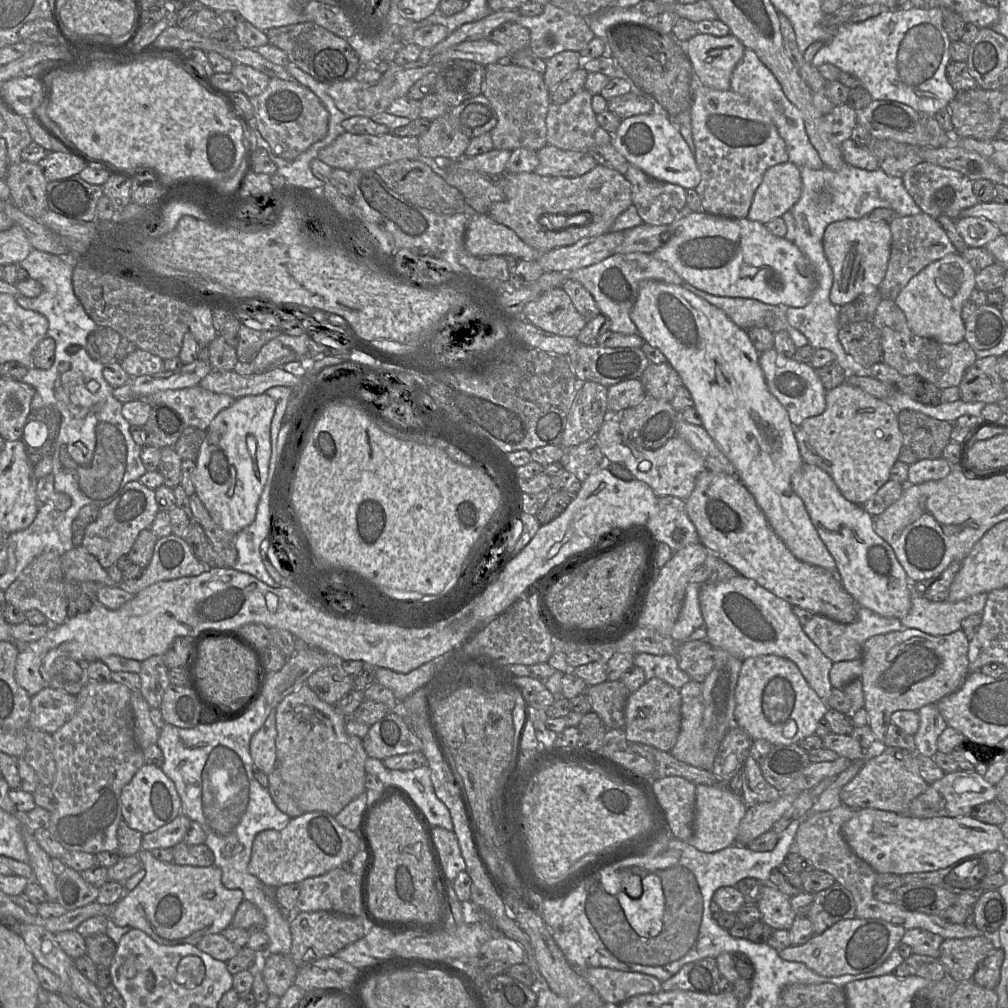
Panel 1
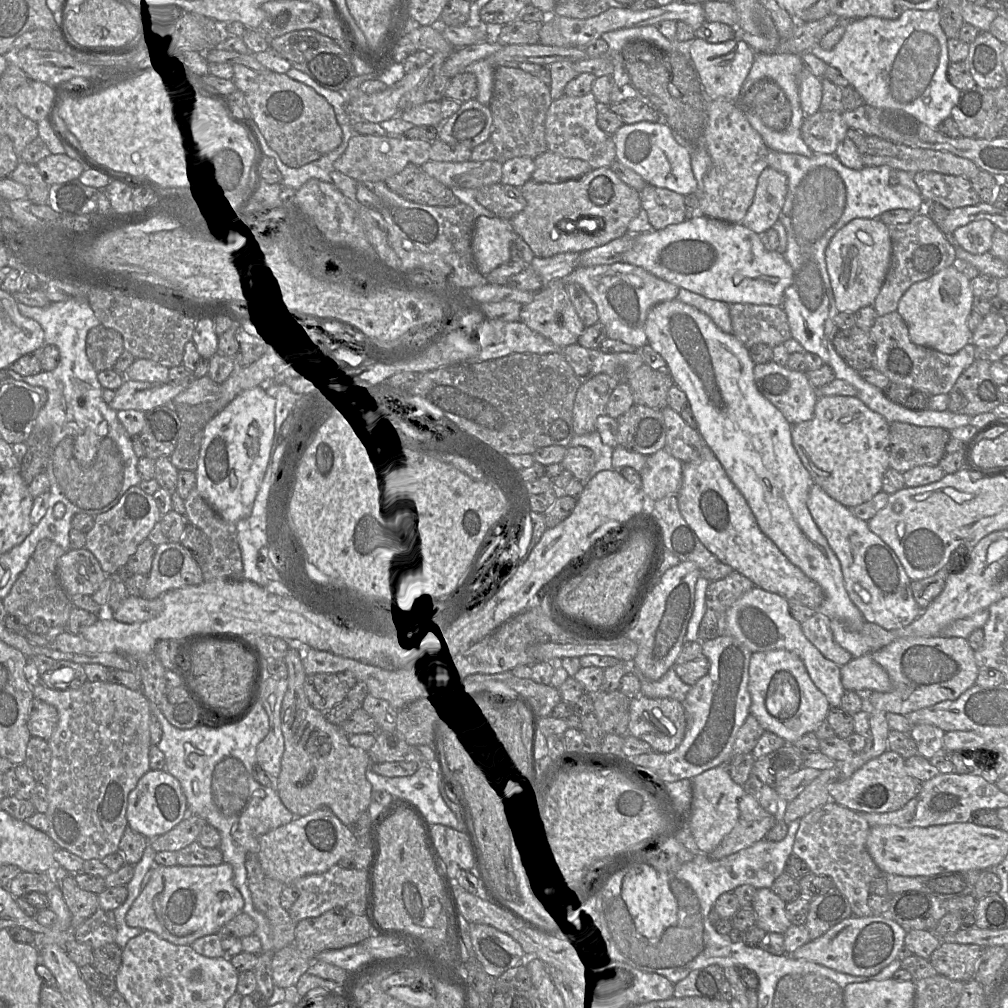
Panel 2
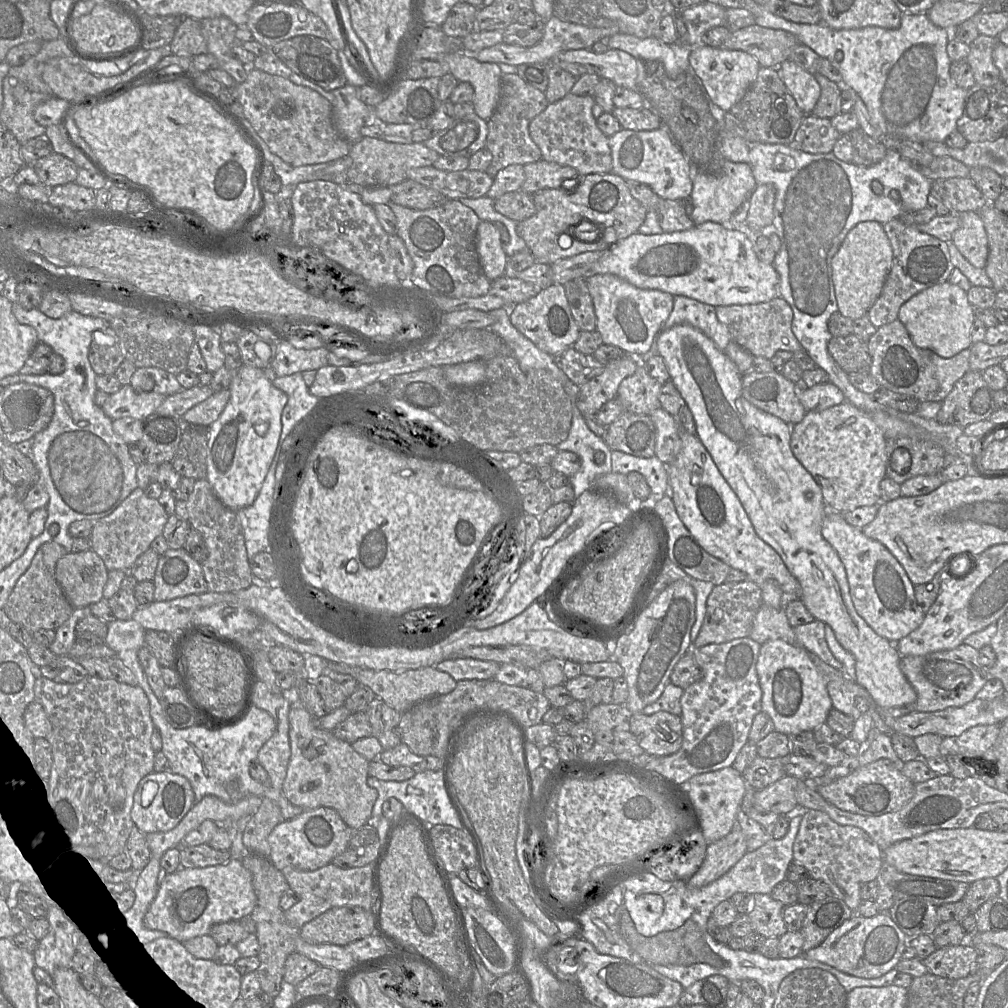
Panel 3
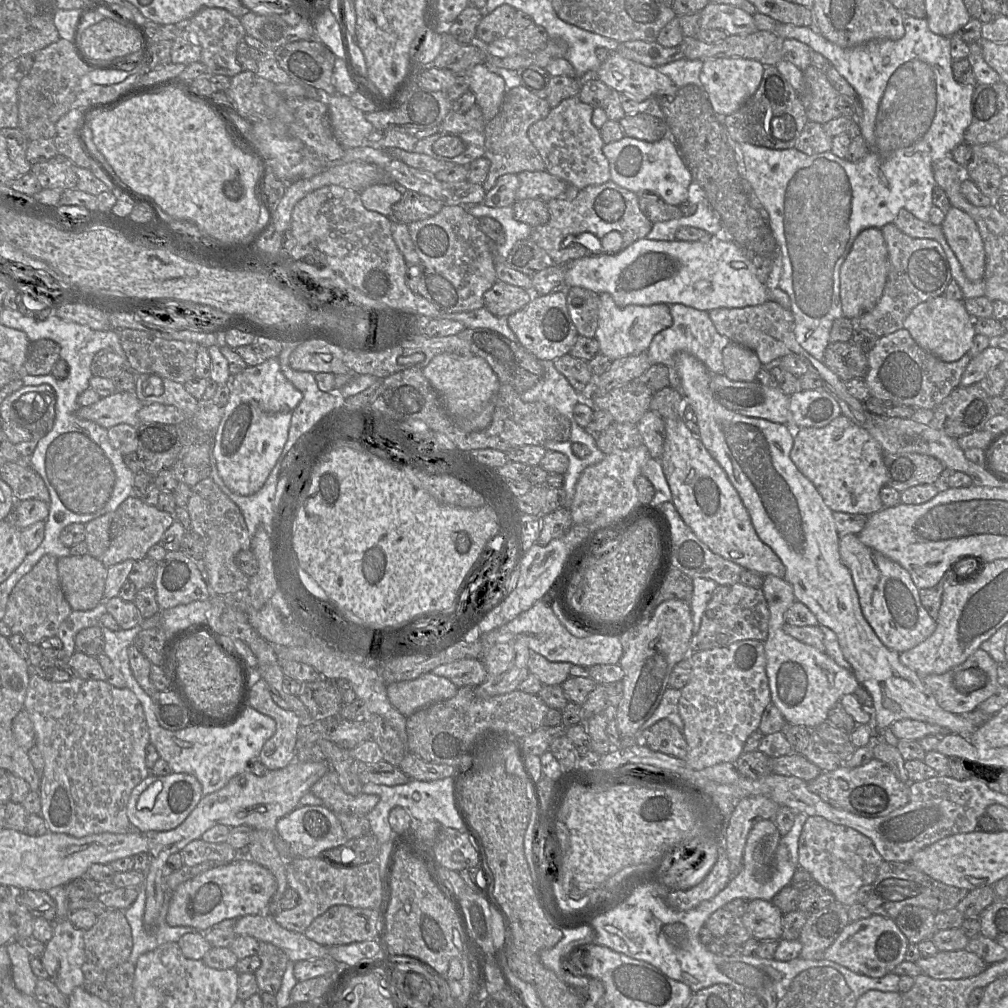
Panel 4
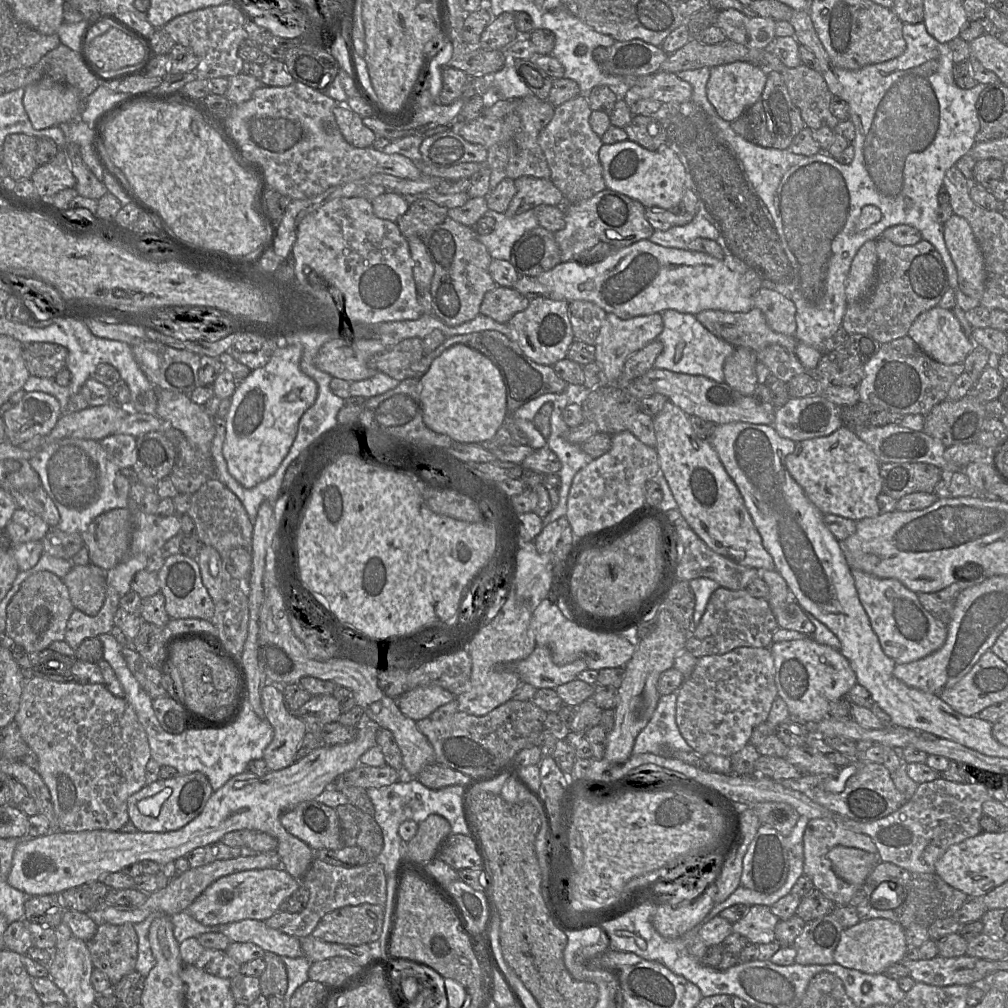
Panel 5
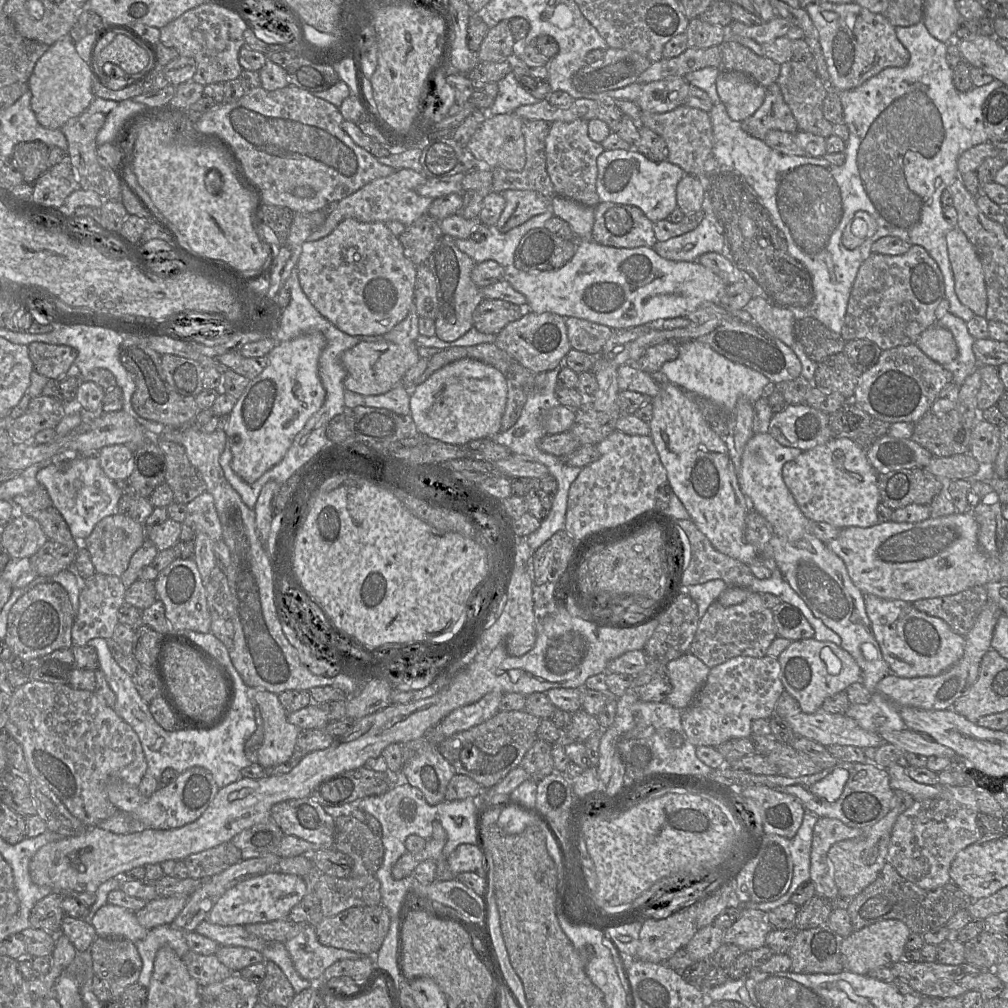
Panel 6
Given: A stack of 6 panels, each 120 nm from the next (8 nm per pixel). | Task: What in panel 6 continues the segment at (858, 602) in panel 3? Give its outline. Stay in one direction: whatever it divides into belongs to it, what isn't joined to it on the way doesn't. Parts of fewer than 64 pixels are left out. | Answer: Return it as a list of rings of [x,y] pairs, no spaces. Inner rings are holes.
[[[864,595],[865,609],[874,636],[890,672],[902,678],[937,676],[963,656],[965,637],[955,633],[938,617],[918,611],[912,603]]]

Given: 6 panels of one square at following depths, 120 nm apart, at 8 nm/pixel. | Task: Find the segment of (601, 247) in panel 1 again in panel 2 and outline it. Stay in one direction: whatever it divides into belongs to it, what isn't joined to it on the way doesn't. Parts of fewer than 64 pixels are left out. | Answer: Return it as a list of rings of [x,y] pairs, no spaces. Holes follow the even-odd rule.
[[[566,252],[556,254],[552,257],[548,258],[538,258],[534,257],[529,265],[535,273],[541,278],[543,281],[543,286],[546,282],[550,282],[551,280],[562,280],[562,278],[569,275],[579,266],[579,257],[581,253],[575,252]]]

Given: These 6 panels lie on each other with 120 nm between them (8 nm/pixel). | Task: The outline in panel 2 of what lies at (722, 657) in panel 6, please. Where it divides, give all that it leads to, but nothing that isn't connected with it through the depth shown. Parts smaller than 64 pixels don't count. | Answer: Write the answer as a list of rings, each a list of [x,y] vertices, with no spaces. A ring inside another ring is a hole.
[[[737,571],[710,582],[706,590],[706,611],[699,626],[698,641],[727,635],[727,610],[754,586],[749,578]]]

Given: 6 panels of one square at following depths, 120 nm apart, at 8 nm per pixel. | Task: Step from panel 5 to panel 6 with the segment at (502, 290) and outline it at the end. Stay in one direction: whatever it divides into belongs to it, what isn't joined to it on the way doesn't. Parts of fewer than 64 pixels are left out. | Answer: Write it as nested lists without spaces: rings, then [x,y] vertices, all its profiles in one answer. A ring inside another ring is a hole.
[[[482,299],[472,316],[473,327],[484,334],[498,334],[508,323],[519,319],[525,310],[504,300]]]

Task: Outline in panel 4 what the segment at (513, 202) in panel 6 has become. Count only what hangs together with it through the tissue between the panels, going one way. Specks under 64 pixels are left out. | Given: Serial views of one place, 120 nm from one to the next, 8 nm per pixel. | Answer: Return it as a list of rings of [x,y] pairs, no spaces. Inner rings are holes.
[[[523,171],[518,174],[519,188],[516,201],[539,199],[548,202],[552,199],[566,199],[569,185],[566,181],[544,171]]]

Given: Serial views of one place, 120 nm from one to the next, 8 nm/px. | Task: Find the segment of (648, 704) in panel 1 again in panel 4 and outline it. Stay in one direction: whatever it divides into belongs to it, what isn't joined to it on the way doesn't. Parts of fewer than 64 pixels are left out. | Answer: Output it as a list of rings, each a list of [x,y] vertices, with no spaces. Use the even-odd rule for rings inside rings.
[[[662,719],[640,733],[640,740],[650,749],[685,759],[688,751],[683,733],[667,719]]]

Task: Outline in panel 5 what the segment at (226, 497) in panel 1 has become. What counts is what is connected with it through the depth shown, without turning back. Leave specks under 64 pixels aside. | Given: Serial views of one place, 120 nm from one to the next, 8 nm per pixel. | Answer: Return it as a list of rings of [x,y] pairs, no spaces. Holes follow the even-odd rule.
[[[301,344],[277,348],[265,366],[252,370],[237,385],[230,398],[229,412],[225,418],[226,435],[222,451],[229,473],[245,488],[252,488],[274,474],[295,439],[301,416],[315,402],[317,384],[301,371],[301,357]]]

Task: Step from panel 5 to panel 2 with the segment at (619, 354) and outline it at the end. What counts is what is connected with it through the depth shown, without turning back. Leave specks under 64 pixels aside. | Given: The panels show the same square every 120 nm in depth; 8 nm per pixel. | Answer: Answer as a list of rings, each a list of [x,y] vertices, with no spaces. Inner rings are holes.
[[[624,262],[577,267],[569,275],[562,278],[562,281],[565,285],[567,283],[579,284],[585,290],[596,306],[598,319],[606,329],[607,338],[620,340],[636,348],[641,348],[647,344],[645,322],[649,310],[659,303],[676,299],[680,289],[678,286],[656,277],[641,267]]]

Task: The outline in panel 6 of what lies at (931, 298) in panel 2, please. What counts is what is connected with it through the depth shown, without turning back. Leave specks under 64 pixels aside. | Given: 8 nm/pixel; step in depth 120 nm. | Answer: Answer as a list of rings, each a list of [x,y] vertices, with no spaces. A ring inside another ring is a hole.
[[[937,323],[921,333],[915,345],[931,360],[940,365],[952,362],[958,348],[952,333]]]

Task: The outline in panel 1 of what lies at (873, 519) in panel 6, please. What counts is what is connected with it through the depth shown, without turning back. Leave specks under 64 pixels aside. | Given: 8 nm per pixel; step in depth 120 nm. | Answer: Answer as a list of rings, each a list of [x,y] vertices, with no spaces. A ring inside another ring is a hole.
[[[846,381],[826,392],[825,411],[807,418],[795,427],[795,438],[804,463],[813,464],[827,472],[841,494],[855,505],[863,505],[890,480],[890,470],[898,461],[902,446],[897,413],[885,402]]]

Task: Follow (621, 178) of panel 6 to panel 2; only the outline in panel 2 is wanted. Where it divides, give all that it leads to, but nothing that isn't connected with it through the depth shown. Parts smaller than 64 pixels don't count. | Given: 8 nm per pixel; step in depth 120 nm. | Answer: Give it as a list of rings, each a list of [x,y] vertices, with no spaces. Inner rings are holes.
[[[660,122],[622,124],[613,134],[616,160],[639,174],[647,184],[682,194],[696,193],[697,180],[691,166],[691,151],[675,138],[673,130]]]

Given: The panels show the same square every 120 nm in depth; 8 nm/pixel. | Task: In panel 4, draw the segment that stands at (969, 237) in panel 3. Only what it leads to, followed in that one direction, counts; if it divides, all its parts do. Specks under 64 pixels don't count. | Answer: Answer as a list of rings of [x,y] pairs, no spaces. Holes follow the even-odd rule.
[[[951,207],[941,227],[966,278],[972,282],[983,280],[986,257],[983,241],[975,221],[964,211]]]

